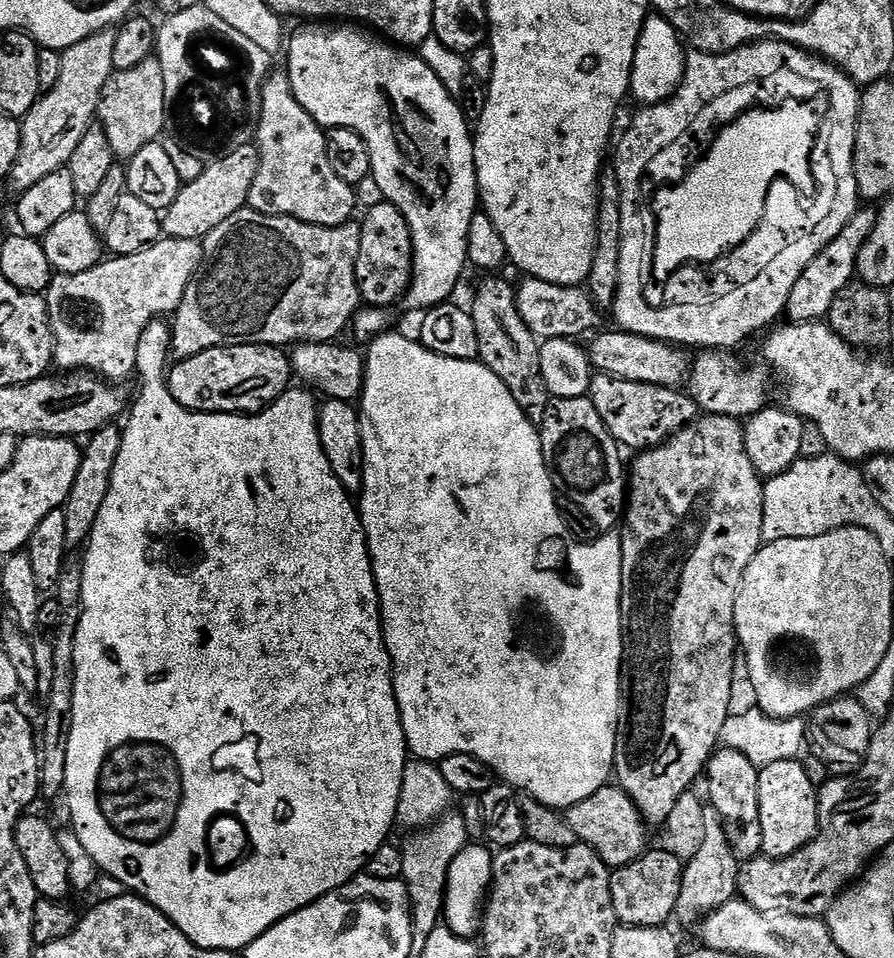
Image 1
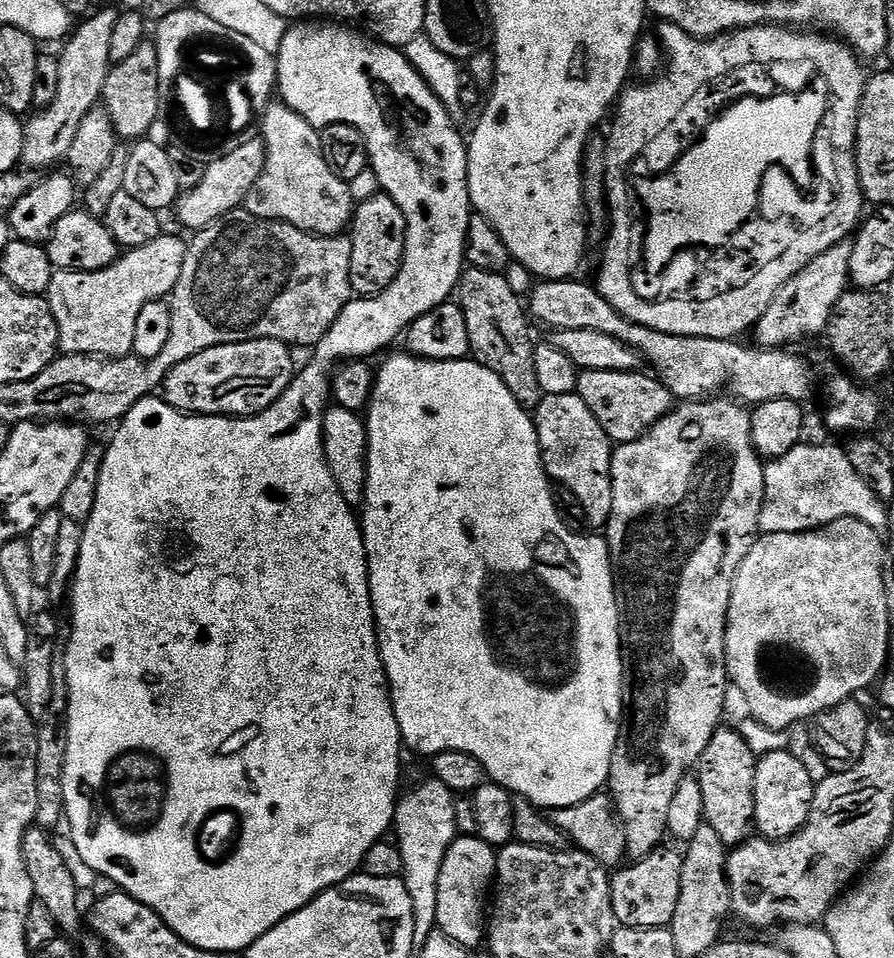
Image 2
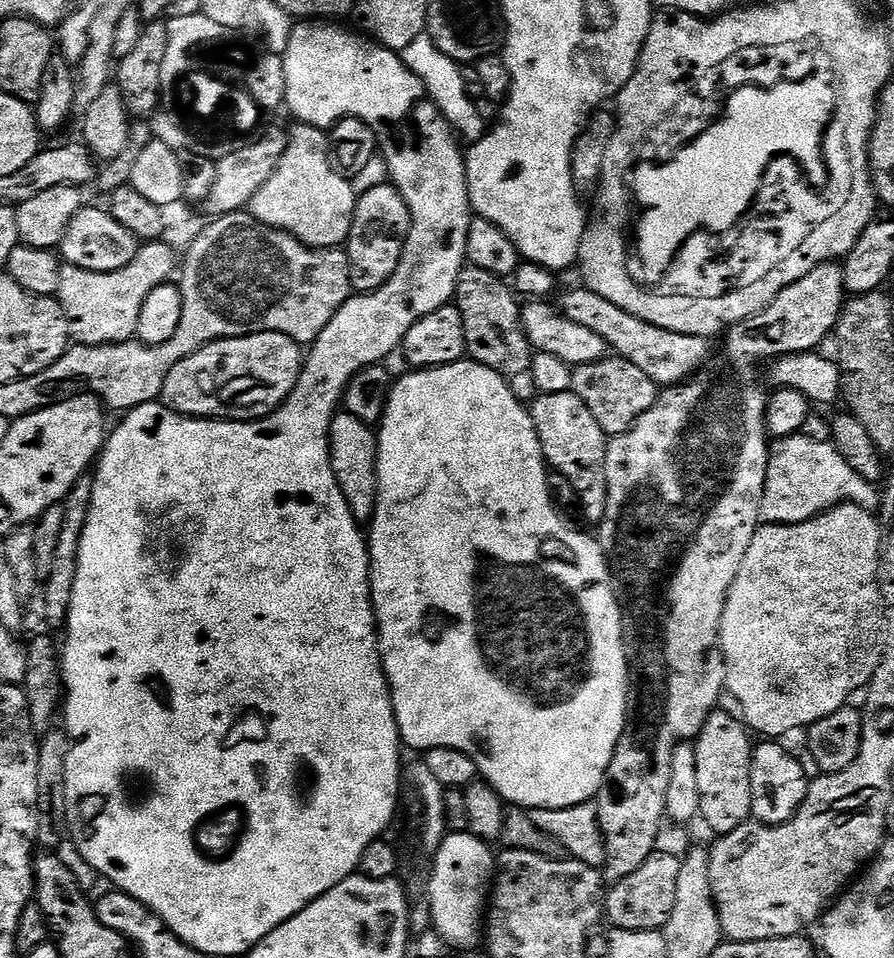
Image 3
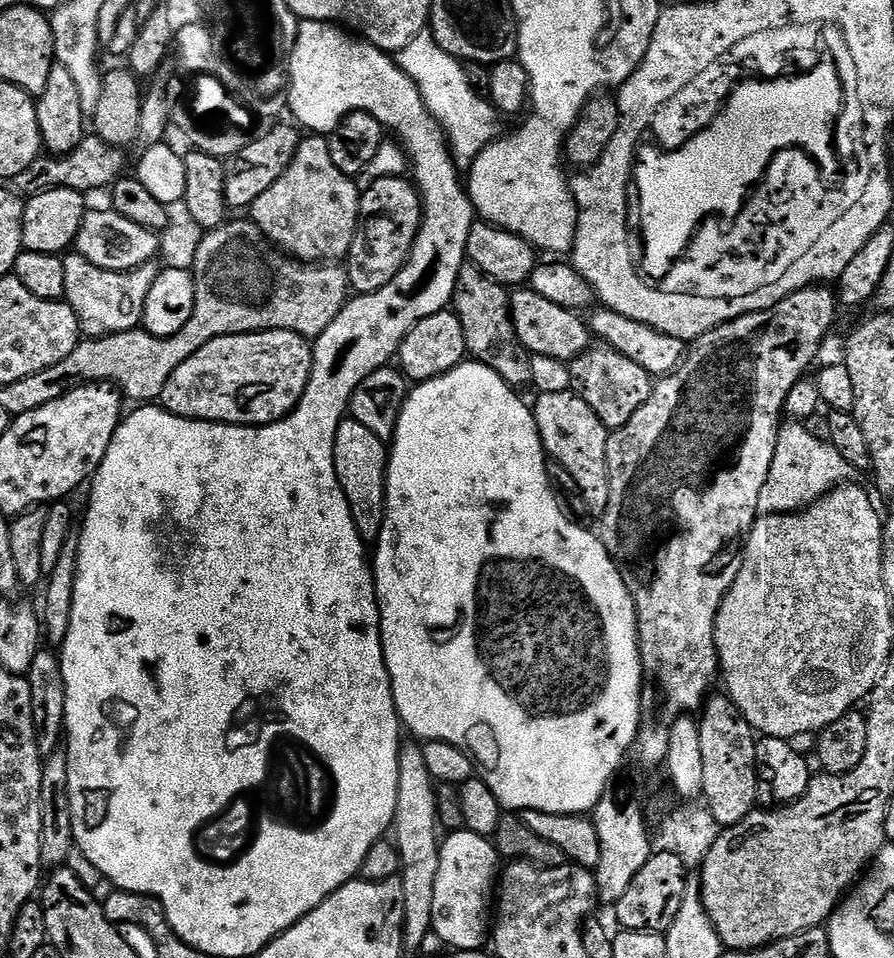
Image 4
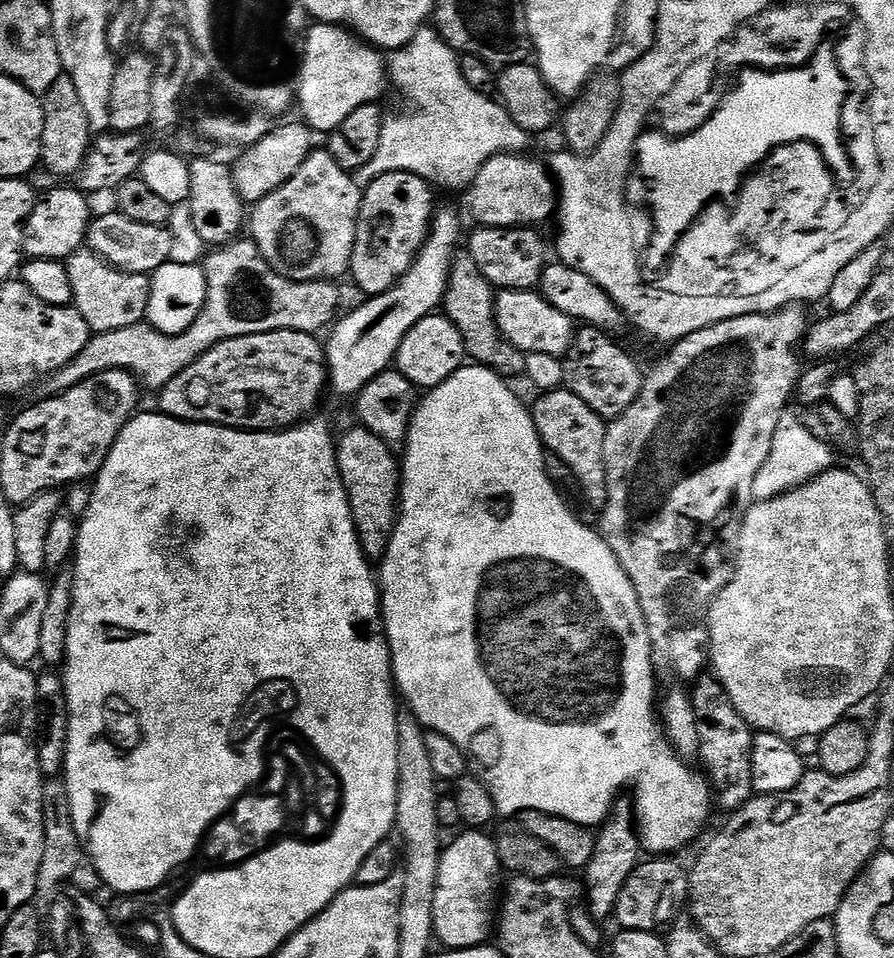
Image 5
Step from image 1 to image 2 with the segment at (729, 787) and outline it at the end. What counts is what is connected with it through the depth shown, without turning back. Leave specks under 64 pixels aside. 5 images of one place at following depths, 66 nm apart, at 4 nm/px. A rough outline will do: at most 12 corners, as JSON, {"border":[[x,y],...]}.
{"border":[[722,726],[700,755],[704,819],[726,846],[754,836],[757,757]]}

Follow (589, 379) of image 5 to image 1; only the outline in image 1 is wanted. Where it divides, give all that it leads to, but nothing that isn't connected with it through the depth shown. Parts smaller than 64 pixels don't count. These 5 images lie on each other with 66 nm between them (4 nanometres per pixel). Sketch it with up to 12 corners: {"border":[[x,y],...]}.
{"border":[[593,375],[587,397],[625,449],[698,415],[683,391]]}

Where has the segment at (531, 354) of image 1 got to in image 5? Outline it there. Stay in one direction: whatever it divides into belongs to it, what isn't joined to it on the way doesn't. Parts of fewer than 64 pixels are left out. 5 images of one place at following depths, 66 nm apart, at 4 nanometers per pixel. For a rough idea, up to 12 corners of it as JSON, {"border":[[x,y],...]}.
{"border":[[453,256],[442,312],[465,353],[505,378],[525,353],[500,333],[496,292],[472,256]]}

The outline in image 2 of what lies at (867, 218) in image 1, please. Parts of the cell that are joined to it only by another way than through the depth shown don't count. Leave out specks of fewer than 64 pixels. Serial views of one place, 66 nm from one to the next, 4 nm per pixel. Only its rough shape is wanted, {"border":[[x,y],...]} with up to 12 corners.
{"border":[[851,239],[820,250],[757,322],[761,348],[827,333]]}

